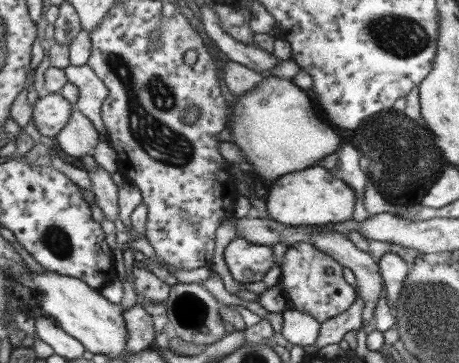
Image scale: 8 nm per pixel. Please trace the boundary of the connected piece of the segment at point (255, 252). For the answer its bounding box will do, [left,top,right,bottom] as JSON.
[224,237,275,284]

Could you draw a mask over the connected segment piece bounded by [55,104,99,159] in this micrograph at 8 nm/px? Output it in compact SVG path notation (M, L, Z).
M76 104L72 108L68 124L55 135L60 148L78 159L82 156L94 156L94 148L98 146L98 136L99 132L94 123L78 110Z

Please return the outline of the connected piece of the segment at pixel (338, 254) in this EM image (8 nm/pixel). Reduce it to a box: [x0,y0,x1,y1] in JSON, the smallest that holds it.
[310,232,384,327]

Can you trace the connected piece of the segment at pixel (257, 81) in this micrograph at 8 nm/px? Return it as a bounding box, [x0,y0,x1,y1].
[221,60,265,97]

